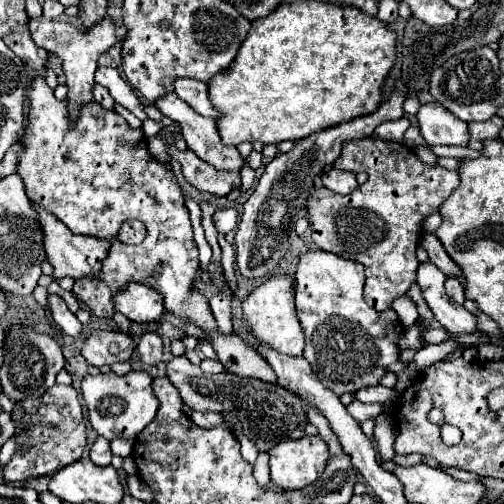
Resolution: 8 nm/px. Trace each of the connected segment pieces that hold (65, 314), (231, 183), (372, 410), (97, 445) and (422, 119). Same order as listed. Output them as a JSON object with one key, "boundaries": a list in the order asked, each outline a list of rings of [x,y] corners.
{"boundaries":[[[[50,295],[48,297],[48,303],[50,303],[50,309],[52,309],[52,317],[54,321],[62,327],[62,331],[70,337],[80,337],[84,325],[78,321],[78,317],[68,309],[68,305],[64,303],[62,297],[58,295]]],[[[182,151],[178,161],[182,165],[184,177],[200,191],[208,191],[216,197],[226,197],[228,191],[240,185],[240,177],[236,173],[220,173],[212,169],[208,163],[198,159],[192,151]]],[[[354,399],[354,401],[348,405],[348,413],[350,413],[358,423],[362,423],[362,421],[366,421],[366,419],[376,419],[378,415],[382,415],[382,413],[384,413],[384,405],[380,405],[380,403],[364,405],[364,403],[360,403],[358,399]]],[[[98,437],[98,439],[94,441],[92,449],[90,449],[90,459],[92,459],[96,465],[100,465],[100,467],[110,465],[110,461],[112,461],[110,441],[108,441],[108,439],[104,439],[104,437]]],[[[438,103],[422,105],[418,111],[418,125],[424,141],[432,145],[456,145],[466,147],[470,141],[468,123],[460,121],[456,115],[448,113]]]]}

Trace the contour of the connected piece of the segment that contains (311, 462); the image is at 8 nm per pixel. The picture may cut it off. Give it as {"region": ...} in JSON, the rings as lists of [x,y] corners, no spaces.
{"region":[[[316,435],[296,441],[282,441],[270,451],[270,477],[280,491],[294,491],[312,485],[326,469],[328,445]]]}

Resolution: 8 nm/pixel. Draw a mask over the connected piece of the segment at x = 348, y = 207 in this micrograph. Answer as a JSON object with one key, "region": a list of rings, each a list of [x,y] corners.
{"region":[[[376,135],[344,141],[342,153],[338,157],[338,167],[350,169],[354,173],[366,171],[368,181],[348,195],[336,195],[336,193],[330,193],[328,189],[312,189],[310,191],[308,219],[310,219],[310,227],[312,227],[312,241],[322,251],[330,251],[344,259],[362,263],[366,267],[364,299],[376,311],[386,311],[386,309],[390,309],[392,301],[396,297],[404,295],[408,291],[408,287],[416,281],[416,269],[420,265],[416,259],[416,247],[420,243],[422,221],[426,219],[426,215],[432,215],[434,211],[438,211],[440,205],[448,199],[448,195],[460,185],[458,171],[448,171],[442,167],[428,167],[404,143],[384,141]]]}

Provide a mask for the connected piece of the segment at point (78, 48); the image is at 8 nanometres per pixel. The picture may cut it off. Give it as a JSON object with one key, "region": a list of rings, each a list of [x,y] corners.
{"region":[[[36,17],[30,19],[30,33],[32,39],[44,47],[46,51],[58,55],[62,59],[62,67],[64,67],[64,75],[66,75],[66,85],[68,85],[68,113],[70,113],[70,121],[78,121],[82,107],[86,107],[88,103],[94,101],[92,89],[94,89],[94,73],[96,73],[96,61],[98,57],[110,49],[116,43],[116,35],[114,35],[114,23],[110,17],[106,17],[104,21],[100,21],[100,25],[96,29],[90,31],[78,31],[74,25],[63,22],[46,19],[46,17]]]}

